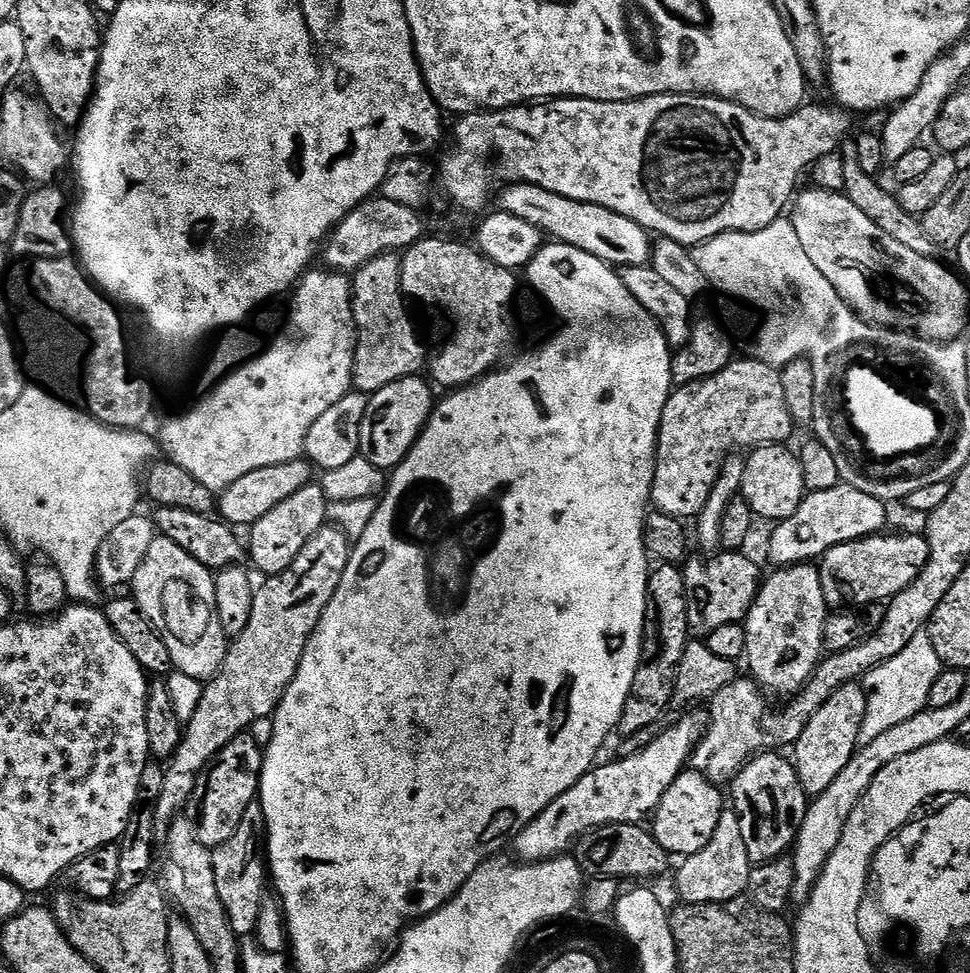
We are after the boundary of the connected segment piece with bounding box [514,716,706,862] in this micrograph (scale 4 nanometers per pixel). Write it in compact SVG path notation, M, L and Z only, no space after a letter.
M684 716L665 732L657 731L652 741L638 750L638 754L625 760L613 759L613 764L593 766L581 780L570 786L570 790L566 790L566 794L554 798L554 802L550 802L550 806L546 806L538 818L515 833L516 852L520 855L517 857L524 862L551 860L553 856L567 853L585 832L594 828L647 821L662 802L666 790L670 790L674 778L685 771L692 759L692 751L704 736L705 727L703 719Z

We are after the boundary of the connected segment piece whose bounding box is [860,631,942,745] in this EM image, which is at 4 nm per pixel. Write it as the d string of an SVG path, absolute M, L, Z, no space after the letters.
M922 631L914 634L913 640L900 653L894 654L890 662L882 662L882 666L874 666L874 670L867 672L862 678L862 687L866 694L866 718L862 718L861 745L874 742L874 738L878 738L885 730L890 730L891 727L906 722L906 718L914 718L914 714L924 711L928 707L930 686L934 686L934 678L938 678L940 671L942 671L942 665L938 654L934 651L927 631Z

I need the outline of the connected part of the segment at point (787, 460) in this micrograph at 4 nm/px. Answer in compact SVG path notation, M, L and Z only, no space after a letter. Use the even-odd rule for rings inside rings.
M783 443L761 444L747 453L740 483L740 496L748 504L753 517L771 522L790 518L806 495L799 455Z

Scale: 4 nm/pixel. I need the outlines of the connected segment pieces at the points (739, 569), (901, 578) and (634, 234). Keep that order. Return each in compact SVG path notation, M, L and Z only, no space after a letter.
M720 550L709 560L685 559L682 564L688 607L688 627L693 633L707 634L722 626L743 621L762 583L762 571L740 550Z
M923 535L863 536L861 540L842 542L819 557L818 567L824 597L829 609L844 610L849 606L867 606L893 600L922 570L928 561L928 542Z
M510 184L499 189L498 200L499 196L499 211L514 214L514 218L522 218L522 222L528 222L544 233L545 237L574 246L592 260L594 258L605 260L608 264L618 264L621 269L649 263L649 233L638 226L638 222L622 214L614 214L614 210L606 210L606 206L562 198L558 194L550 194L550 190L542 190L542 186L537 184Z

